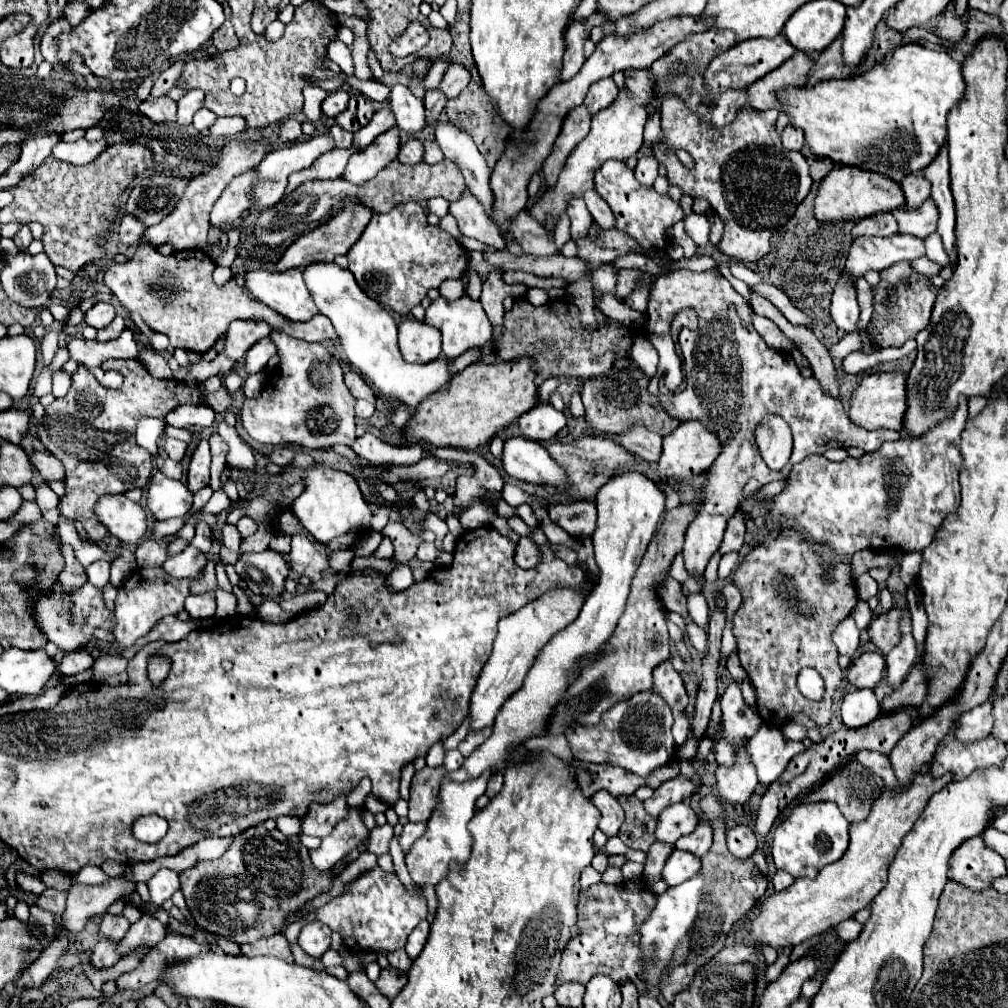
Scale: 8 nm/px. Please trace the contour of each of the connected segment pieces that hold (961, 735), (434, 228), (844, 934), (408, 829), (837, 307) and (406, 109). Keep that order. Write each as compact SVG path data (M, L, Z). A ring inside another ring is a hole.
M985 701L983 705L975 707L973 711L967 711L961 715L961 725L959 729L955 731L955 737L959 741L977 741L977 739L983 739L991 733L991 727L993 727L993 715L991 715L991 703Z
M407 203L397 205L389 213L375 213L369 225L365 227L363 235L359 237L359 241L349 249L347 259L349 259L349 271L355 275L359 287L371 299L375 299L377 303L399 315L407 315L415 305L421 303L421 299L427 295L429 289L439 287L445 279L459 279L467 269L469 255L455 237L451 237L439 225L427 223L427 215L421 203Z
M847 919L847 921L841 921L841 923L839 923L837 927L833 927L833 929L835 929L835 933L837 933L837 937L839 937L841 941L849 943L849 941L853 941L853 939L861 933L863 925L857 923L855 919Z
M411 821L403 825L403 833L401 833L401 837L399 837L399 845L401 845L403 855L407 855L409 849L413 847L413 843L423 835L425 825L427 825L427 823L411 823Z
M841 271L835 291L833 291L831 317L835 325L847 333L857 329L857 319L859 319L857 289L855 289L855 283L849 283L849 279L845 279L845 271Z
M393 85L389 97L391 109L397 119L397 127L407 133L419 133L427 127L423 101L413 97L405 85Z

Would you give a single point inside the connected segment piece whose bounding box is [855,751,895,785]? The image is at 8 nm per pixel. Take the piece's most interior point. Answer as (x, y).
(879, 764)

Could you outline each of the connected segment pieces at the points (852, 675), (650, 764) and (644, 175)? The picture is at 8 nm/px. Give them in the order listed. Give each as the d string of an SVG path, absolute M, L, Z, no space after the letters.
M867 651L851 663L851 667L847 669L847 681L857 689L863 687L873 689L881 681L883 667L885 667L885 657L881 653Z
M641 691L631 699L615 703L609 711L605 711L597 727L569 727L569 731L565 731L565 737L571 745L573 755L581 761L609 763L639 777L649 777L649 773L673 761L675 757L671 725L673 715L665 699L661 699L657 691Z
M641 157L639 165L635 167L635 175L637 175L639 183L653 185L653 181L657 177L657 161L655 161L655 157Z

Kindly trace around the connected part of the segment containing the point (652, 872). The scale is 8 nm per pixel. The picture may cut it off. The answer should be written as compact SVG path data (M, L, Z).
M655 841L647 853L647 863L645 863L645 871L643 871L643 879L647 883L653 883L653 881L659 881L661 879L661 871L663 871L663 865L667 861L667 857L671 855L671 851L675 849L669 847L669 843L661 843L661 841Z

